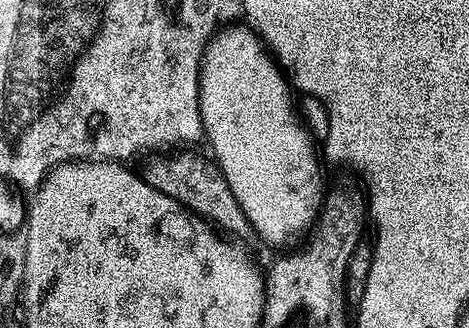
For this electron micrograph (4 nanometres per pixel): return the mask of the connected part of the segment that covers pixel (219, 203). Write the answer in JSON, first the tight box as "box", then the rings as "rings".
{"box":[143,152,252,238],"rings":[[[178,152],[174,158],[154,163],[148,171],[143,171],[143,178],[154,188],[166,192],[166,196],[178,200],[185,210],[191,210],[196,217],[203,218],[217,231],[228,236],[237,234],[240,238],[251,235],[252,225],[246,220],[242,208],[238,208],[238,200],[234,200],[234,192],[230,192],[230,184],[226,184],[220,167],[207,157],[204,159],[200,154],[188,153],[192,152]]]}

